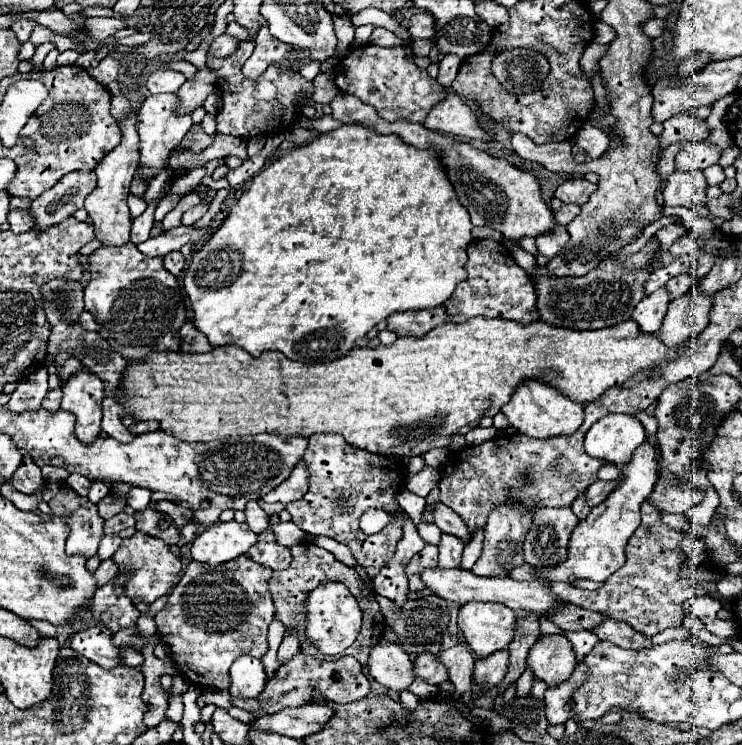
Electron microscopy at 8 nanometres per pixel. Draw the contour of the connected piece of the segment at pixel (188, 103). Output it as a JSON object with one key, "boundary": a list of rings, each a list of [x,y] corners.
{"boundary":[[[210,67],[198,69],[198,75],[194,81],[186,81],[180,91],[176,93],[180,99],[180,105],[176,107],[178,115],[186,115],[192,113],[196,107],[200,107],[204,103],[204,99],[216,89],[216,77],[214,71]]]}

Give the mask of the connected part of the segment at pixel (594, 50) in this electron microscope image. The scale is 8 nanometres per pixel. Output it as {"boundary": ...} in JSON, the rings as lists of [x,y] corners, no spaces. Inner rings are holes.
{"boundary":[[[590,43],[590,45],[584,49],[584,53],[582,53],[580,67],[582,67],[588,75],[592,75],[592,73],[596,71],[596,67],[598,67],[600,57],[602,57],[604,53],[606,53],[606,47],[604,47],[604,45],[600,45],[600,43]]]}

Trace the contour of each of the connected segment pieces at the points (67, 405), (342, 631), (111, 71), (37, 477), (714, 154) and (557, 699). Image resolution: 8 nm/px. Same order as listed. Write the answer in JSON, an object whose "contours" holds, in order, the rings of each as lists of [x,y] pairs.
{"contours":[[[[82,369],[62,385],[62,409],[76,415],[76,437],[82,443],[92,443],[100,435],[104,385],[90,371]]],[[[328,583],[318,587],[310,593],[310,639],[316,643],[316,649],[324,655],[340,655],[344,649],[348,649],[358,633],[360,633],[360,621],[362,611],[358,607],[358,601],[352,597],[352,593],[342,583]]],[[[112,55],[102,59],[100,67],[90,69],[90,75],[104,86],[115,80],[118,77],[118,73],[120,73],[120,61],[116,57],[112,57]]],[[[24,455],[20,467],[16,469],[16,473],[12,475],[10,483],[14,485],[14,489],[18,489],[20,493],[34,493],[36,489],[40,489],[40,485],[44,483],[42,475],[40,475],[40,467],[34,465],[34,461],[30,457]]],[[[708,141],[686,143],[686,147],[676,155],[676,169],[706,169],[718,163],[722,151]]],[[[580,661],[568,681],[546,691],[546,719],[550,725],[564,725],[572,711],[572,693],[586,681],[586,665]]]]}

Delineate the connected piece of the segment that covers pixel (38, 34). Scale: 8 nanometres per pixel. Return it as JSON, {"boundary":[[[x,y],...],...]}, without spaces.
{"boundary":[[[36,25],[34,31],[32,31],[30,41],[32,41],[34,45],[40,45],[40,43],[46,43],[46,41],[56,41],[56,37],[58,37],[58,35],[56,35],[54,31],[50,31],[50,29],[42,27],[42,25]]]}

